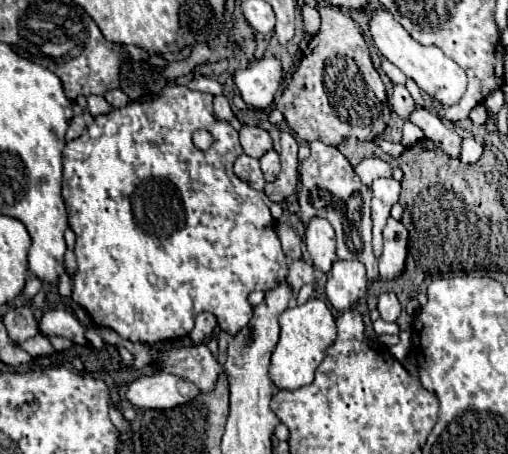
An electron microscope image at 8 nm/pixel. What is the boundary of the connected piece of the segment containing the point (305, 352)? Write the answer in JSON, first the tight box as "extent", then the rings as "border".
{"extent":[269,299,335,389],"border":[[[309,299],[305,305],[289,307],[279,317],[281,325],[281,337],[273,351],[271,365],[269,365],[269,377],[279,389],[299,389],[303,385],[309,385],[313,381],[313,373],[317,365],[325,357],[325,349],[335,341],[335,319],[321,299]]]}

